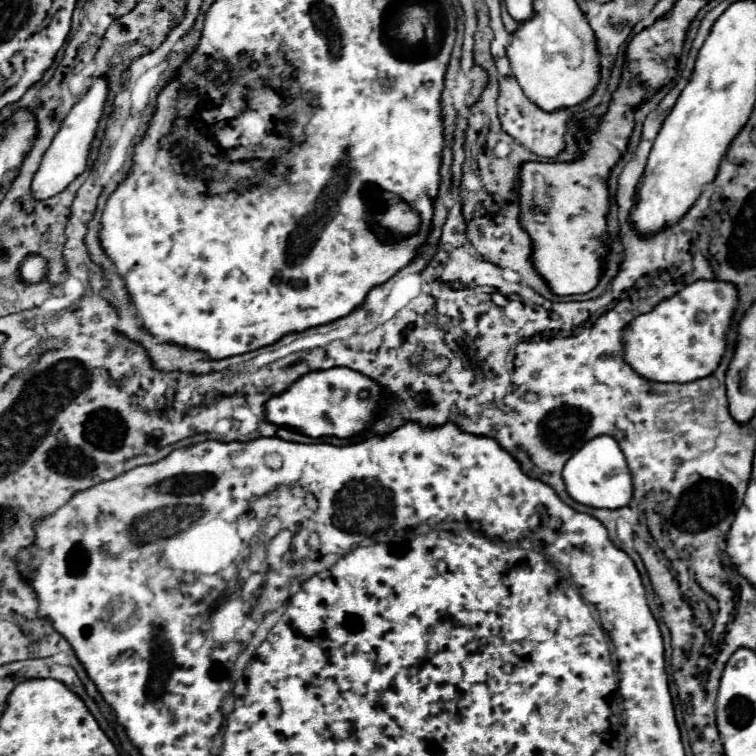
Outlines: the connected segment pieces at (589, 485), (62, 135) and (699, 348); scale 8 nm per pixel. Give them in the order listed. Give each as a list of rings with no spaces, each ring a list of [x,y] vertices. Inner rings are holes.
[[[601,435],[585,443],[565,465],[563,481],[567,483],[567,493],[581,505],[595,509],[621,509],[629,505],[633,497],[633,479],[627,469],[627,461],[613,437]]]
[[[99,77],[91,85],[91,89],[81,97],[81,101],[69,111],[69,115],[61,123],[59,133],[55,135],[47,153],[43,155],[39,171],[35,173],[35,179],[33,179],[33,185],[31,185],[35,199],[49,199],[49,197],[61,193],[77,175],[81,175],[85,171],[89,151],[91,151],[91,143],[95,139],[99,121],[103,117],[103,107],[105,107],[107,97],[109,97],[109,81],[105,77]]]
[[[695,281],[661,301],[651,313],[639,315],[625,329],[625,361],[649,381],[689,383],[709,377],[725,355],[727,331],[737,305],[735,285],[727,281]]]

